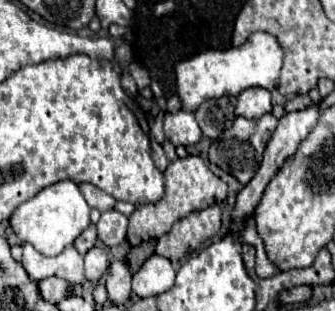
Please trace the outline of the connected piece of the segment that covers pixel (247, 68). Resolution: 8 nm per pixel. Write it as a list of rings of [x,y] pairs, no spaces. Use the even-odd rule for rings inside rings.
[[[257,32],[257,34],[251,36],[243,46],[233,46],[226,50],[205,50],[175,66],[177,96],[181,98],[185,112],[195,112],[209,98],[237,96],[239,92],[251,86],[261,86],[265,90],[277,88],[283,64],[283,50],[271,34],[267,32]]]

